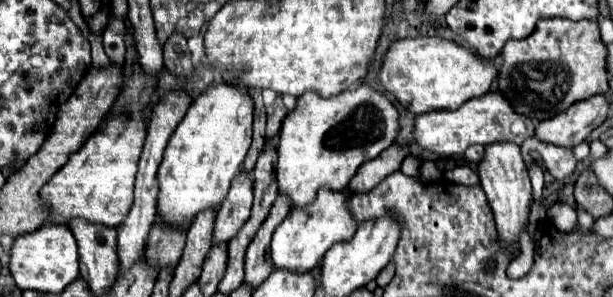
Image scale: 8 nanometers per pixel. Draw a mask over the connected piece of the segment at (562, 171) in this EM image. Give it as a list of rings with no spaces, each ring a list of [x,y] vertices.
[[[526,138],[522,144],[522,152],[526,154],[528,148],[538,150],[542,154],[542,160],[548,168],[548,172],[556,178],[556,180],[566,180],[574,170],[576,170],[576,158],[572,148],[558,148],[556,144],[546,144],[534,138]]]

